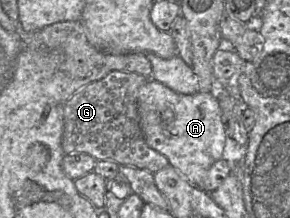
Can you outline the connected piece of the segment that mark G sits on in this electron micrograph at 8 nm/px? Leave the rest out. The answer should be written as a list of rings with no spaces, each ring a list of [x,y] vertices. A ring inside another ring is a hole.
[[[114,71],[73,94],[63,106],[64,153],[86,153],[97,161],[110,160],[152,173],[166,167],[168,159],[147,145],[140,127],[138,92],[148,80],[140,74]]]

